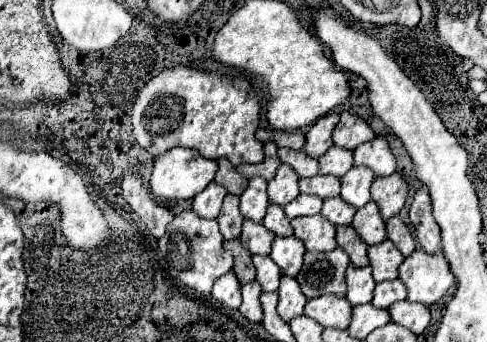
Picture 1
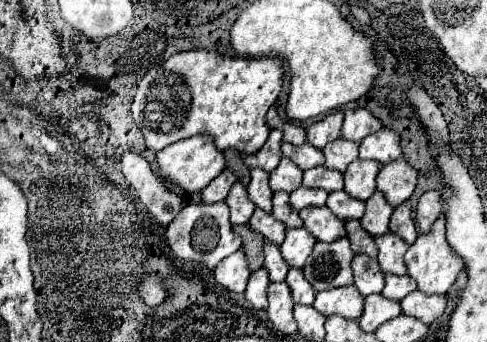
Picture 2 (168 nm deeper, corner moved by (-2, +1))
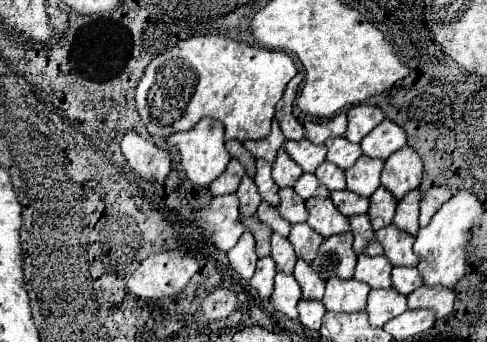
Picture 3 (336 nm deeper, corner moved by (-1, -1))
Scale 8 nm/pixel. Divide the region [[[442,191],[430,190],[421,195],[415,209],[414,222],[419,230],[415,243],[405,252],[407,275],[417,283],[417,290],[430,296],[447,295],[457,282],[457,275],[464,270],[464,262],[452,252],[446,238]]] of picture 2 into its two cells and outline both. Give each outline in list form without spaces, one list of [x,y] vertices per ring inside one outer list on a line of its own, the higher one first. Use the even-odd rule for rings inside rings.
[[[443,189],[426,191],[418,200],[414,222],[416,222],[419,233],[429,233],[432,225],[443,214],[442,191]]]
[[[444,214],[432,225],[429,233],[419,233],[415,243],[410,245],[404,256],[407,275],[417,283],[417,290],[430,296],[447,295],[457,282],[457,275],[464,270],[464,262],[452,252],[446,238]]]

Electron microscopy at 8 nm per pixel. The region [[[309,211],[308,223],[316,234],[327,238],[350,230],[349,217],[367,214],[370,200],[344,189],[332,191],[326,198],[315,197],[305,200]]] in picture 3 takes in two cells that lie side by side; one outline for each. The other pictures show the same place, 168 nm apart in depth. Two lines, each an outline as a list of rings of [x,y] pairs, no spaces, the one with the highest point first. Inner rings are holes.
[[[348,189],[332,191],[329,197],[334,206],[348,218],[354,215],[367,214],[367,211],[369,211],[369,198],[357,195]]]
[[[315,197],[305,200],[309,211],[308,223],[316,234],[327,238],[350,230],[349,218],[344,216],[335,206],[330,197]]]

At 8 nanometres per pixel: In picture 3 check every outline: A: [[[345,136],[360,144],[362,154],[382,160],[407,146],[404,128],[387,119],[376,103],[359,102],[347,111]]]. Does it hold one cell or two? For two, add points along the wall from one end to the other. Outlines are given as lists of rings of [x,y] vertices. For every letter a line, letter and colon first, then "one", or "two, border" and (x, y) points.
A: two, border (385, 118), (371, 130), (359, 143)

